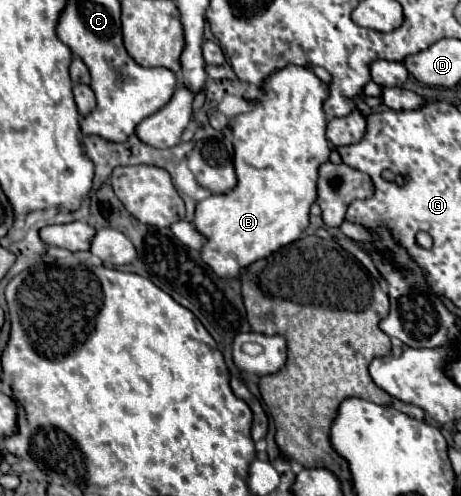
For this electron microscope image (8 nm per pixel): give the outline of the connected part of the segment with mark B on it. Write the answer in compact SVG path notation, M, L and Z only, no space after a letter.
M286 66L284 70L278 70L274 72L266 84L264 84L264 98L262 100L256 100L256 108L252 112L246 112L246 114L238 114L234 118L234 124L232 124L232 134L234 134L234 166L236 166L236 176L238 176L238 184L234 190L230 190L228 194L212 194L208 196L206 200L198 202L196 204L196 210L194 210L194 228L206 236L206 244L202 246L202 260L216 272L216 276L224 278L224 280L238 280L240 272L254 264L256 260L262 260L262 258L268 258L272 252L276 252L278 248L290 244L290 242L296 242L302 232L308 228L308 216L310 216L310 206L314 204L316 200L316 178L318 178L318 166L324 164L330 156L330 148L328 148L328 138L326 138L326 118L324 118L324 110L322 110L322 102L328 98L328 84L324 84L312 70L306 70L306 68L300 68L300 66Z

